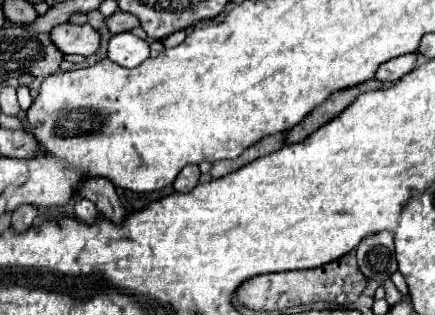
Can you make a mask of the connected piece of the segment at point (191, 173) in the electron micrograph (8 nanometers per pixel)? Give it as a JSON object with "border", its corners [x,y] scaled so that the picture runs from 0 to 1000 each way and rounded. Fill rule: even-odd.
{"border":[[[428,527],[400,571],[400,603],[405,610],[437,610],[460,565],[460,540],[455,527]]]}

